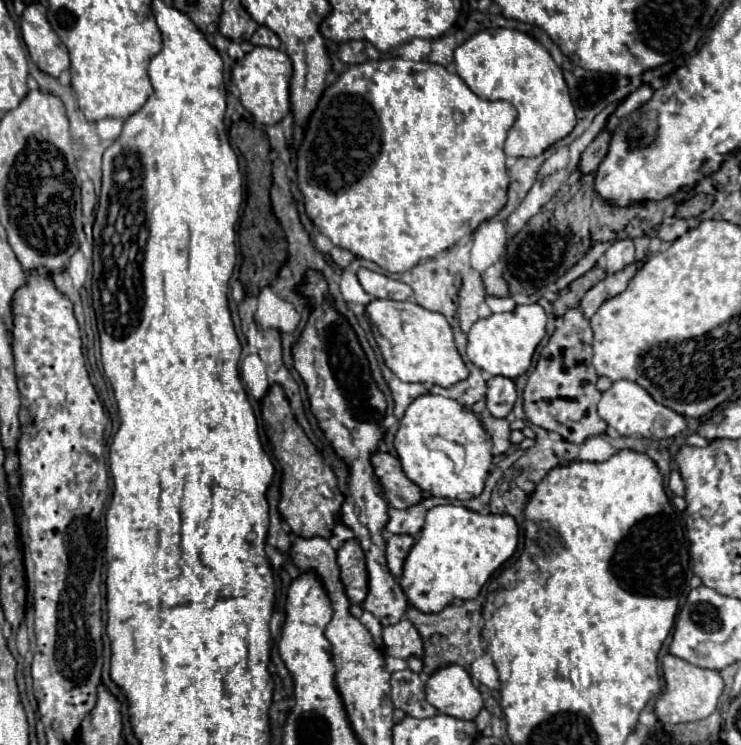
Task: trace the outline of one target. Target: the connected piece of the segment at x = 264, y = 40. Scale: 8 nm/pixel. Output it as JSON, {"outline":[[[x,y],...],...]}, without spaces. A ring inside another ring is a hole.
{"outline":[[[260,27],[260,29],[252,35],[250,43],[256,45],[256,47],[276,47],[276,49],[280,49],[280,45],[282,45],[280,39],[278,39],[278,35],[272,33],[268,27]]]}

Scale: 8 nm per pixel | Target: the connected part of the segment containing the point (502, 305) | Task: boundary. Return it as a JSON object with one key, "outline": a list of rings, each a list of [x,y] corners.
{"outline":[[[486,297],[486,303],[490,305],[490,309],[494,313],[504,313],[504,311],[514,311],[516,309],[516,301],[510,299],[510,297],[500,297],[500,299]]]}

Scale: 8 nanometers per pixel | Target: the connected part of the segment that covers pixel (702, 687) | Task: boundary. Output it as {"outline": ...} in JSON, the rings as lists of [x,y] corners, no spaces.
{"outline":[[[669,646],[668,654],[662,659],[662,673],[664,673],[666,687],[654,707],[654,713],[662,723],[692,723],[692,721],[706,719],[716,711],[718,699],[724,691],[724,681],[718,671],[700,669],[684,659],[674,657],[670,653]]]}

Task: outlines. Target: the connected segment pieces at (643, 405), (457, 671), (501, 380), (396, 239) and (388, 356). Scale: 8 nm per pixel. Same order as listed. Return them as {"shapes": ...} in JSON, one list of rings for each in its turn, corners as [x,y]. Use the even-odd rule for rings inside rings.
{"shapes":[[[[614,381],[612,387],[602,393],[602,401],[598,403],[598,415],[624,437],[642,435],[646,439],[662,441],[662,439],[674,437],[686,429],[686,419],[680,413],[656,403],[652,399],[652,395],[648,395],[648,391],[644,391],[644,387],[640,387],[638,383],[632,383],[632,381]]],[[[448,665],[432,673],[426,681],[426,701],[434,705],[438,713],[464,721],[474,721],[484,709],[480,691],[460,665]]],[[[492,377],[488,381],[488,393],[486,393],[486,407],[492,417],[506,417],[516,401],[516,387],[512,379],[506,377]]],[[[402,57],[382,59],[382,61],[364,61],[358,65],[350,65],[330,87],[324,89],[314,113],[310,115],[302,143],[296,151],[296,175],[298,175],[298,189],[304,195],[304,207],[308,219],[326,235],[336,247],[352,249],[356,258],[368,259],[380,265],[390,273],[404,273],[410,271],[416,263],[424,259],[434,259],[442,251],[456,245],[460,239],[472,235],[484,221],[496,217],[508,203],[508,187],[510,177],[506,171],[506,153],[504,141],[506,135],[516,121],[516,109],[508,101],[486,101],[474,95],[468,85],[456,75],[448,73],[442,65],[430,61],[408,61]]],[[[374,299],[366,305],[366,315],[374,327],[374,339],[382,351],[386,367],[408,383],[452,387],[468,377],[468,369],[454,345],[452,329],[444,315],[428,311],[414,301]]]]}

